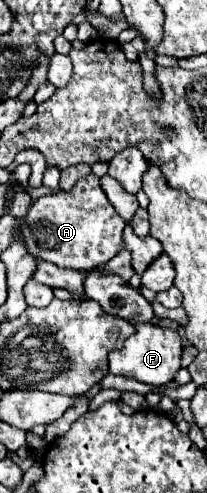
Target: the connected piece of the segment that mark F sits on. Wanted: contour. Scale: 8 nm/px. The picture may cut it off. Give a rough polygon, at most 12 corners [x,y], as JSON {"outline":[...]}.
{"outline":[[136,324],[110,372],[168,384],[180,370],[180,334]]}

